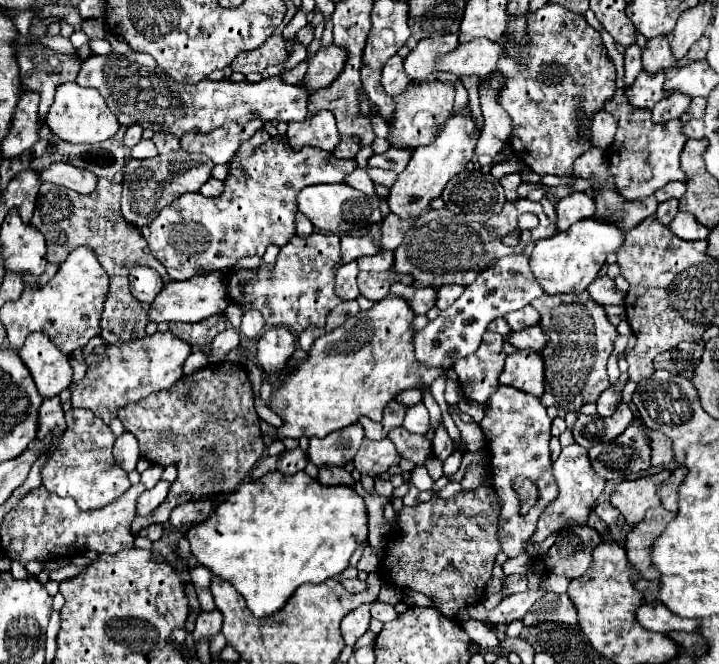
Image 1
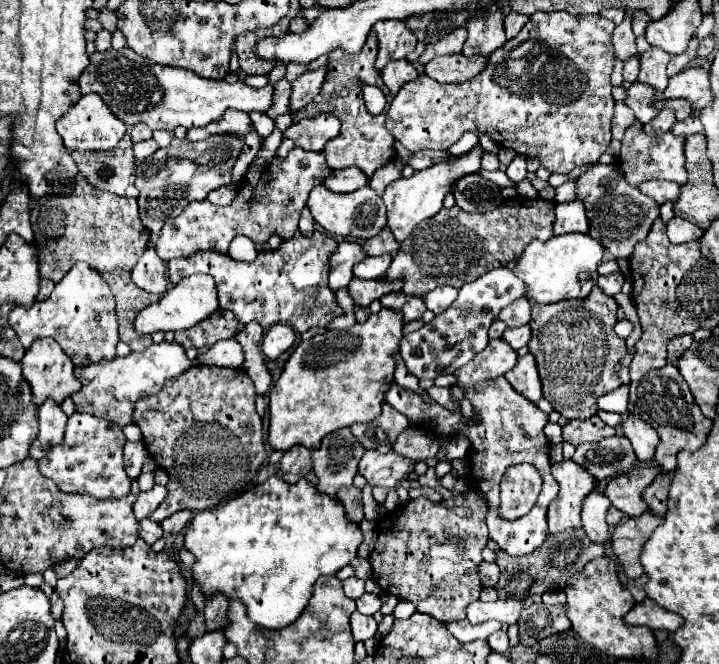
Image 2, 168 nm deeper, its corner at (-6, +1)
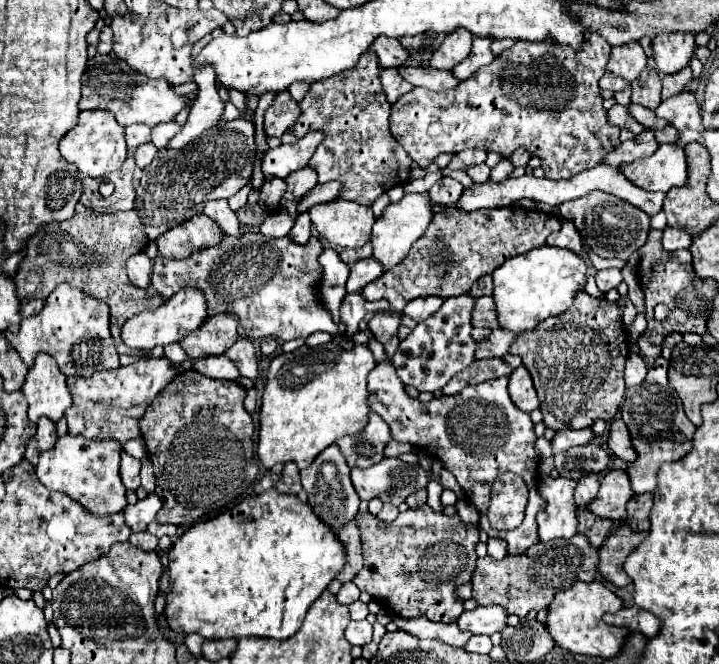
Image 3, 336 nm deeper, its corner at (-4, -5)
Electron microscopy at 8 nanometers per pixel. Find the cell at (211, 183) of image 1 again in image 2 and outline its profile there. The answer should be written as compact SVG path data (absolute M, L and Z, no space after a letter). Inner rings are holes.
M226 184L226 186L220 186L218 190L212 190L206 200L212 204L218 204L218 206L228 206L234 200L236 192L238 192L238 188L234 184Z

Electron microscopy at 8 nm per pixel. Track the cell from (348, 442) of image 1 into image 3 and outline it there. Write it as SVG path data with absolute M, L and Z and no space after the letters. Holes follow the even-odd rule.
M332 444L326 450L322 450L320 456L308 468L300 470L300 476L302 476L302 486L308 492L308 504L312 506L312 510L320 520L332 526L334 532L338 532L342 524L350 522L358 514L360 498L354 492L354 486L350 482L350 466L338 444Z

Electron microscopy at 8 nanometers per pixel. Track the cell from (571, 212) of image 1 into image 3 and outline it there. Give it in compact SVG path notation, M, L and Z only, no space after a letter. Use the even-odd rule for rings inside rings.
M562 220L562 228L560 228L558 232L554 232L554 234L550 234L548 240L546 240L546 244L550 244L550 246L560 246L560 248L568 248L568 250L572 250L572 252L580 252L580 250L584 248L582 236L580 236L580 232L574 228L572 220Z

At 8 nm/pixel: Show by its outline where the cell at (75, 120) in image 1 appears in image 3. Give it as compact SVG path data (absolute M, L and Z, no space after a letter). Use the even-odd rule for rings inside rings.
M84 110L80 112L78 124L66 132L60 140L60 152L62 156L76 164L76 168L86 176L106 176L122 166L122 160L126 158L126 142L124 142L124 128L110 116L110 112L102 110Z

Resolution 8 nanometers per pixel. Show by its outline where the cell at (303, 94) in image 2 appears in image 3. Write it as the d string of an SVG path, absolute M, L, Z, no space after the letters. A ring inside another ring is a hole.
M288 90L280 92L264 114L264 132L268 136L282 136L300 118L300 114L300 102L296 102Z

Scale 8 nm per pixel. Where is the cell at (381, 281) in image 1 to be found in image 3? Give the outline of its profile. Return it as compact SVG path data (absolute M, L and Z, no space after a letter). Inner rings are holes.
M360 292L346 294L340 306L340 316L346 322L346 332L356 334L360 320L366 316L366 298Z

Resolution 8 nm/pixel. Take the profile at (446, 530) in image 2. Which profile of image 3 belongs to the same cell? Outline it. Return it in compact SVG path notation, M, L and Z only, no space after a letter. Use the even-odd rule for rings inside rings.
M428 504L408 508L388 526L370 516L370 512L358 514L356 520L362 532L364 568L354 578L354 584L396 616L426 616L430 622L456 622L464 612L464 602L458 600L456 590L468 584L476 570L478 526L464 524L458 514L446 516L434 512Z

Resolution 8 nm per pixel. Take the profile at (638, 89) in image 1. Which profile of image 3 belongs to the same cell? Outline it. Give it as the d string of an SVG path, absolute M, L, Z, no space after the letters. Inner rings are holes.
M614 104L610 110L608 110L608 120L612 124L616 124L618 128L626 126L628 130L632 130L634 134L640 134L644 132L644 126L640 122L634 120L634 116L628 112L628 106L622 106L622 104Z

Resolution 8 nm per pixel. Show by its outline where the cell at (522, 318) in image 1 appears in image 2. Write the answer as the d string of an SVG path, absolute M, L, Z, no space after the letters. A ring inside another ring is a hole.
M520 298L520 300L512 302L512 306L506 306L504 310L500 310L500 314L496 318L506 322L510 328L512 326L524 326L530 322L530 302Z

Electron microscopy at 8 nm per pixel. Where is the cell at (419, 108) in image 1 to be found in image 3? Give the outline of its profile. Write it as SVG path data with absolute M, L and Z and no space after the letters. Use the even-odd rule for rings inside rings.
M588 32L580 48L558 42L518 40L512 48L496 56L490 66L480 68L454 90L430 92L426 88L412 88L408 94L400 96L392 104L390 132L420 168L432 164L442 152L456 154L466 148L478 148L510 158L518 148L524 148L530 156L542 160L546 178L568 180L578 172L600 164L620 144L620 128L608 122L608 114L602 106L602 88L598 86L598 80L606 74L608 60L610 44L598 32Z

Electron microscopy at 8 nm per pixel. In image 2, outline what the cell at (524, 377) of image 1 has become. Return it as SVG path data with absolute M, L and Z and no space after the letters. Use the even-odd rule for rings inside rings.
M532 354L518 358L516 366L506 374L506 380L514 386L516 392L520 392L530 402L536 404L542 398L542 386L536 370L536 360L532 358Z

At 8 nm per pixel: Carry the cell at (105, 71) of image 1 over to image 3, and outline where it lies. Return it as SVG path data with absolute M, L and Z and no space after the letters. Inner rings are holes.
M96 54L88 60L82 76L80 110L108 110L124 128L132 124L148 124L154 128L158 124L172 122L184 108L192 108L192 104L194 100L174 92L174 86L168 84L168 80L152 80L114 56Z

